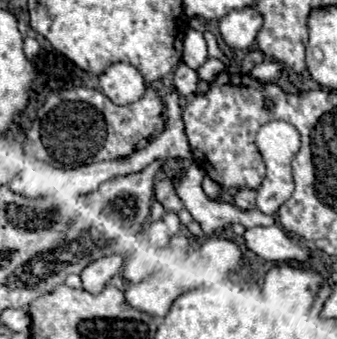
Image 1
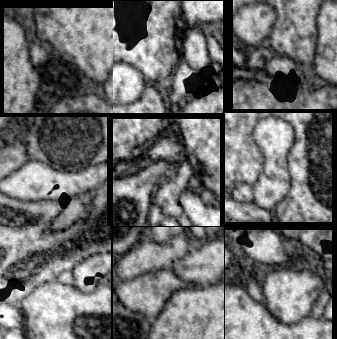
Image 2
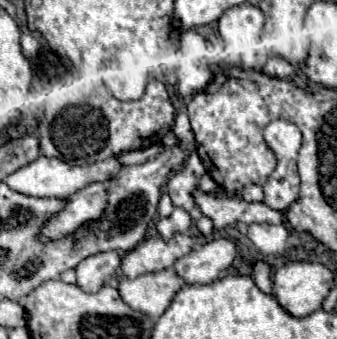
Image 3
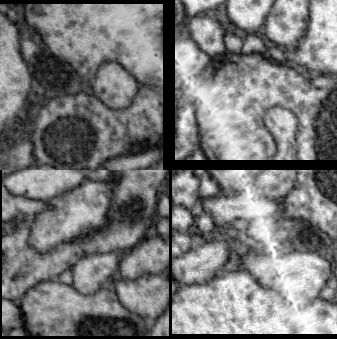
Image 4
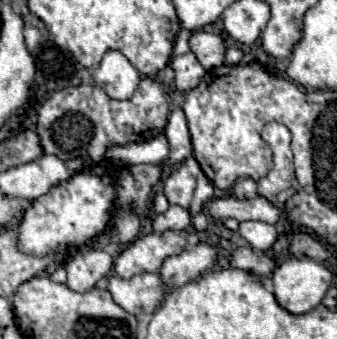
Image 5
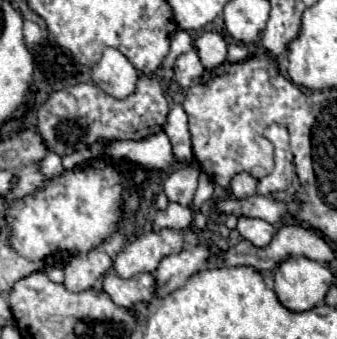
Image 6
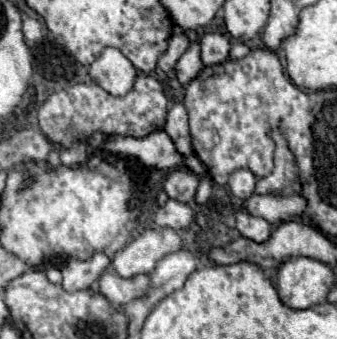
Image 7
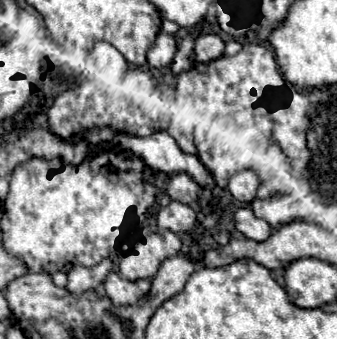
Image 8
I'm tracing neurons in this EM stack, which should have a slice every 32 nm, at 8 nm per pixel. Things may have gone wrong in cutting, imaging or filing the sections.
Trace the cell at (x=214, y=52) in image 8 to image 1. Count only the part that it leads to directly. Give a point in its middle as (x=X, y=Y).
(x=195, y=51)

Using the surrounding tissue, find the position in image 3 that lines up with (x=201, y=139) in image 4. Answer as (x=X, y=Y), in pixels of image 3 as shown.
(x=198, y=144)

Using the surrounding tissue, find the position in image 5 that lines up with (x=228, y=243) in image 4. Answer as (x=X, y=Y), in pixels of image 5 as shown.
(x=223, y=244)

